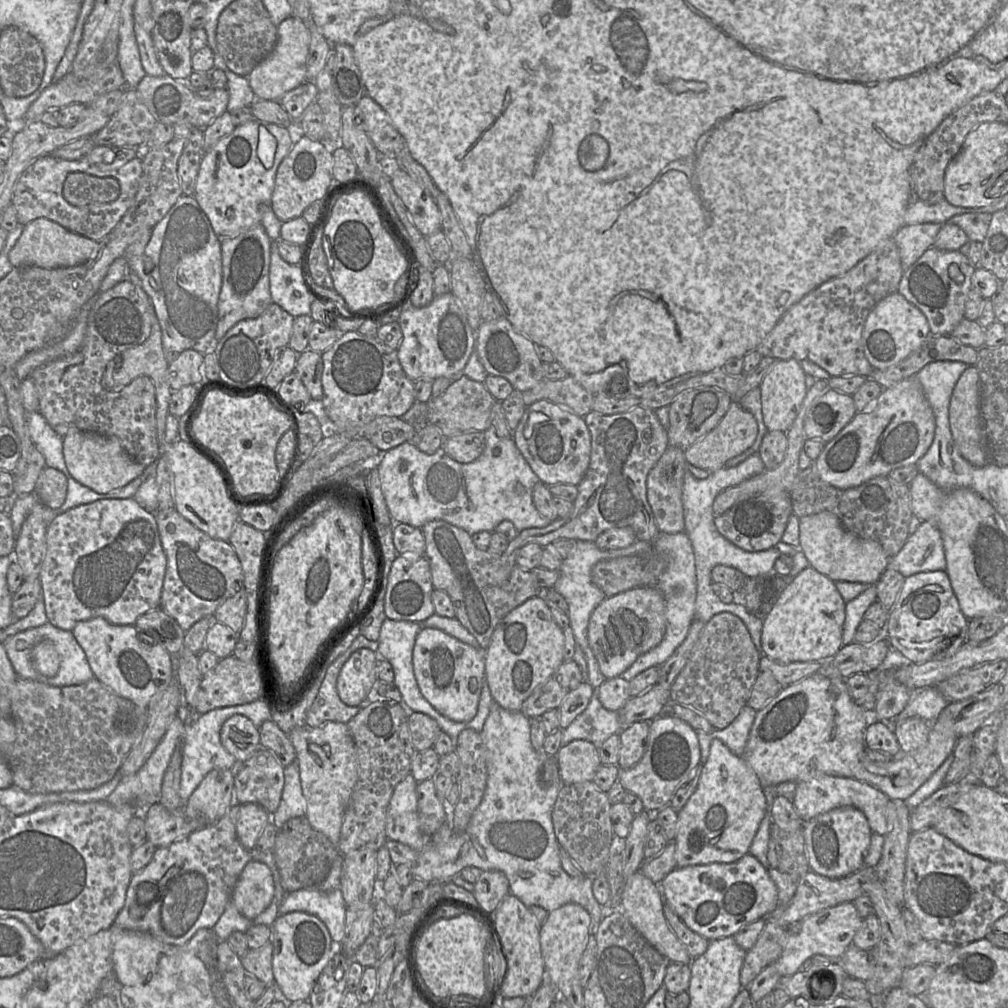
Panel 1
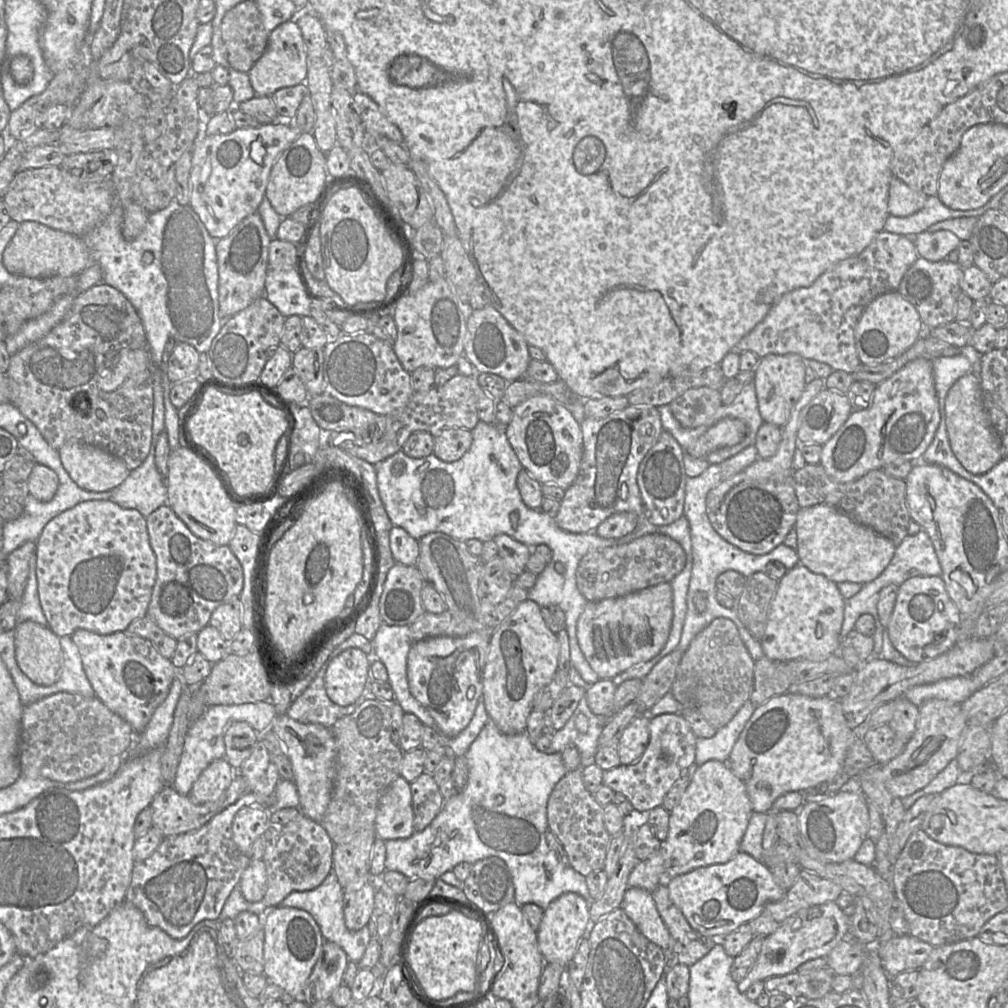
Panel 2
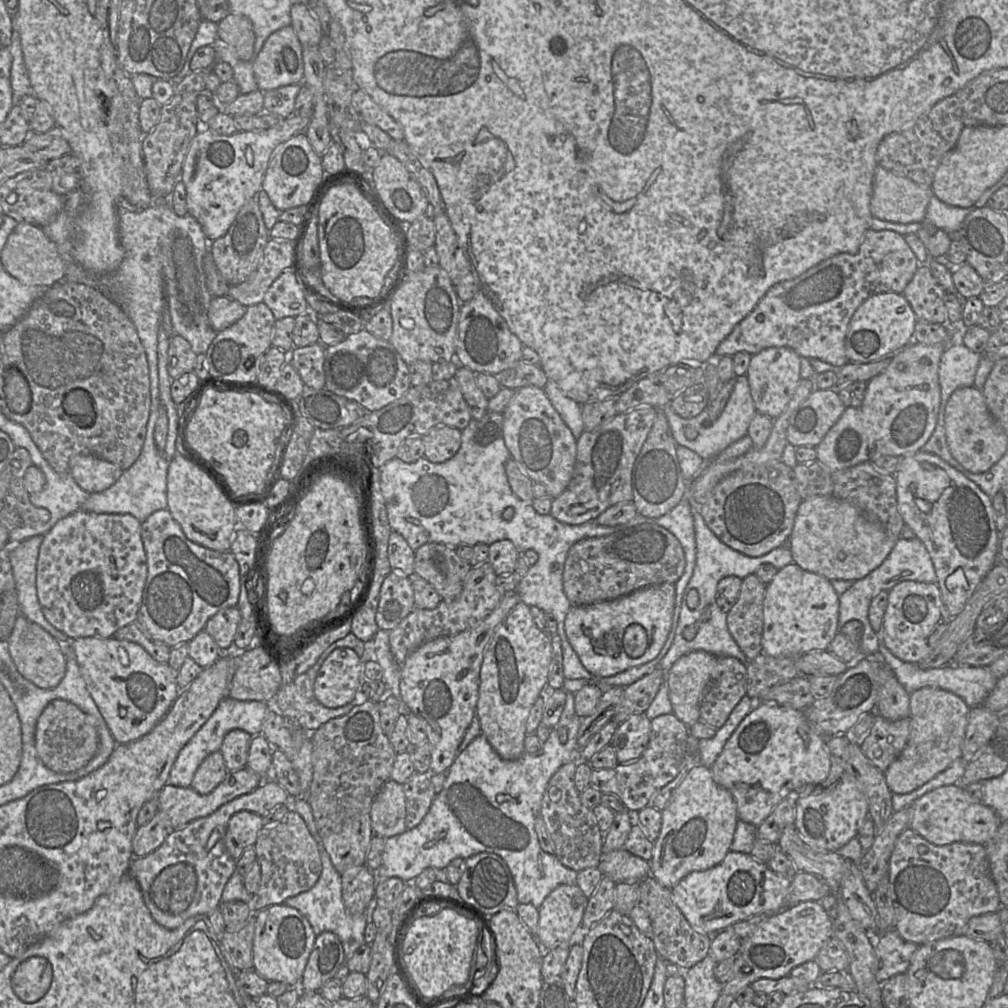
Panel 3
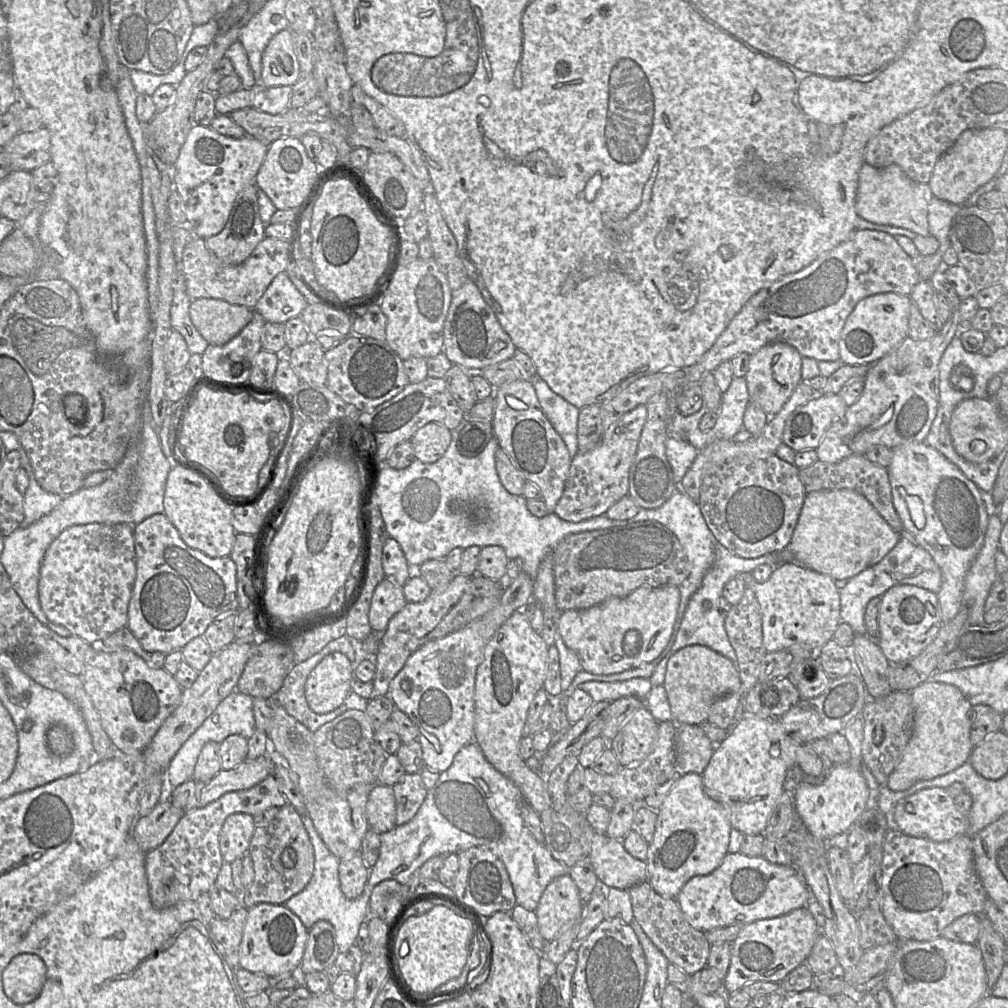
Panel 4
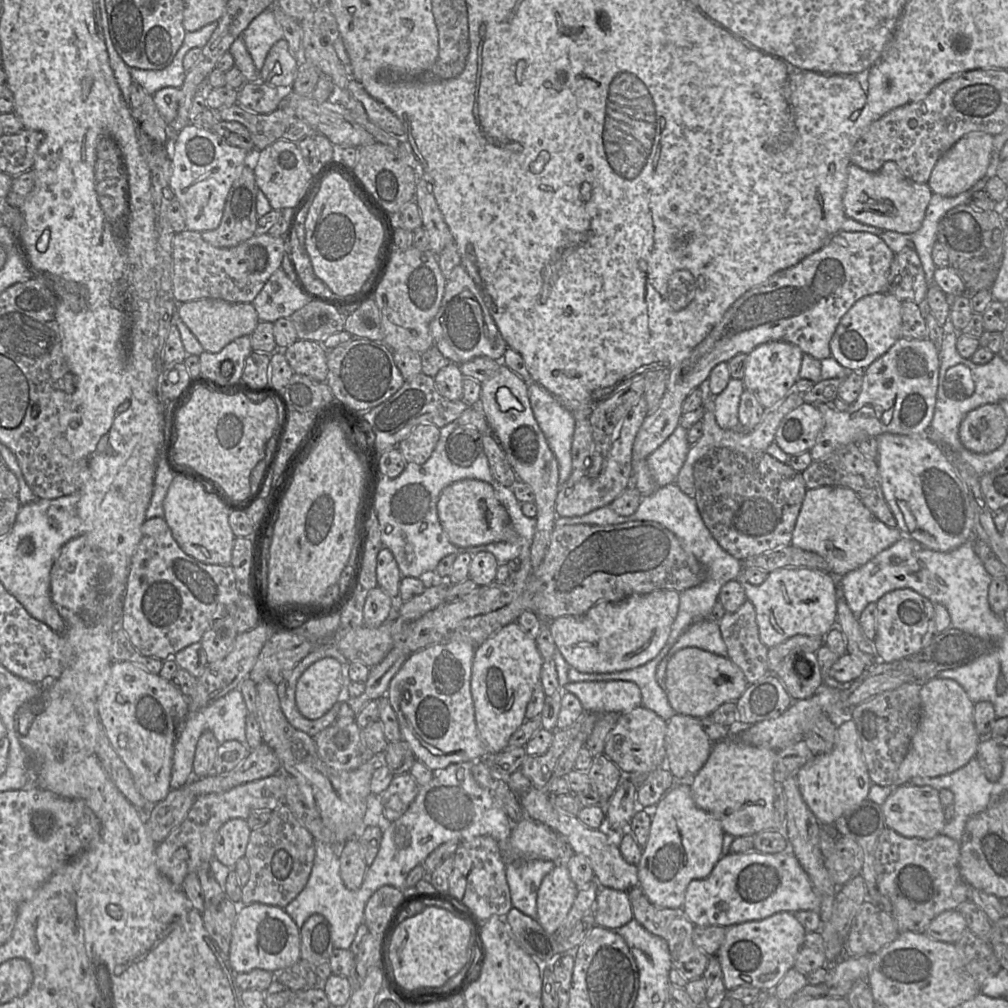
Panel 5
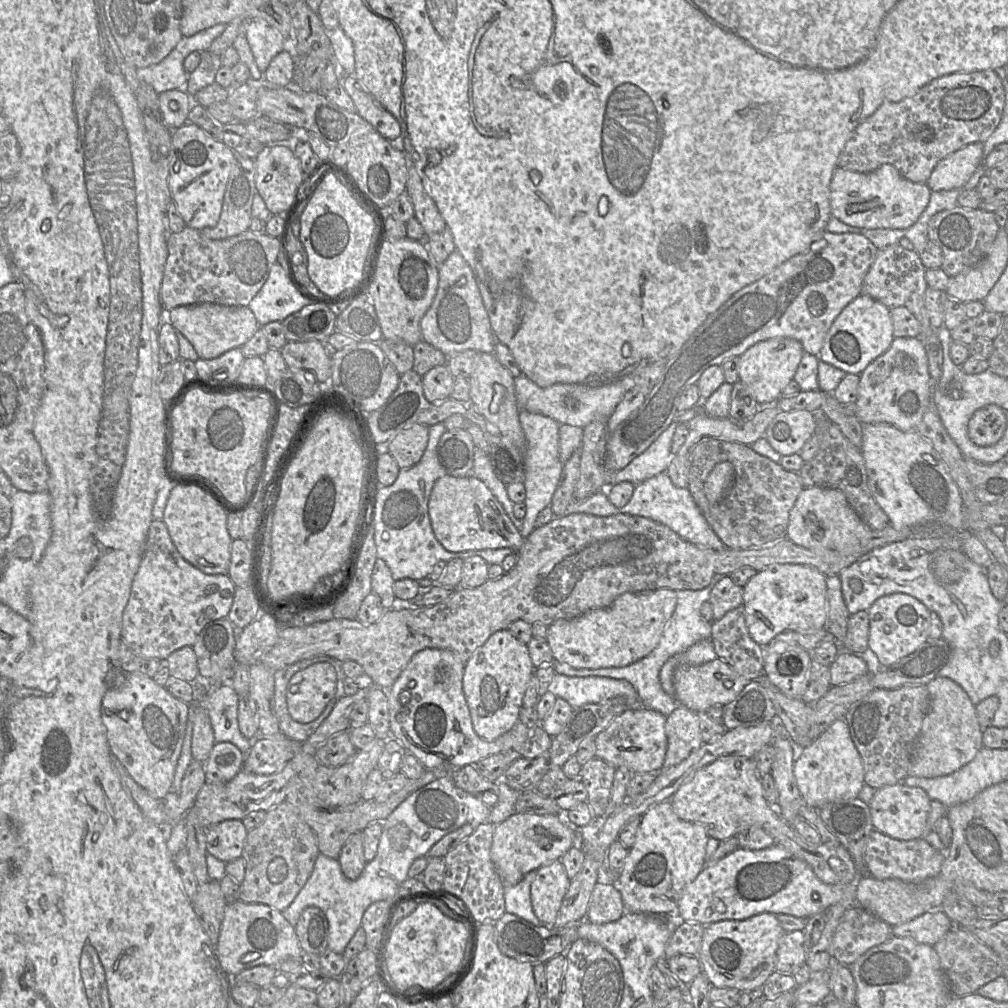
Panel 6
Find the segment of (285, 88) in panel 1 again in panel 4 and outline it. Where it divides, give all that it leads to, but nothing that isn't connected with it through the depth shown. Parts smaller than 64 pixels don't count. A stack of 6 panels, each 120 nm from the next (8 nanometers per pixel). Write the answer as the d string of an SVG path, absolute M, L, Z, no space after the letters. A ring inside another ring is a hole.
M285 29L271 38L262 55L261 83L293 86L301 76L293 43L293 31Z

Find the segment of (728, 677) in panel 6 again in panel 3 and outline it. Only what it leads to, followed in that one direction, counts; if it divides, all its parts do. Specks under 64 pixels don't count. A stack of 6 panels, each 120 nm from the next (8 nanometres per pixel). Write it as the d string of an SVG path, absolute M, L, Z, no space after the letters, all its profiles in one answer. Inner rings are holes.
M703 650L680 657L666 673L673 712L689 728L700 720L700 707L710 682L718 676L718 657Z

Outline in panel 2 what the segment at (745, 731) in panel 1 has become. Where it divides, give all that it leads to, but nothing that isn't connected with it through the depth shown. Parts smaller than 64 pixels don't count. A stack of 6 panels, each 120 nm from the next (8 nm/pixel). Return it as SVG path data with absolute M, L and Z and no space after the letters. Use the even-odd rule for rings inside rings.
M748 700L728 724L717 730L711 738L696 739L695 763L701 766L709 760L727 762L746 723L754 713L756 705Z

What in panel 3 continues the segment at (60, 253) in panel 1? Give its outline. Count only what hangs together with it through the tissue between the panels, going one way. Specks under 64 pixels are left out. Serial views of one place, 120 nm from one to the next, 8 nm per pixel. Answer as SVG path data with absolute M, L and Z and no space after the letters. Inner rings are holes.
M20 222L8 236L1 253L4 269L21 283L30 286L51 286L64 279L65 261L57 245L50 240L43 228L27 222Z

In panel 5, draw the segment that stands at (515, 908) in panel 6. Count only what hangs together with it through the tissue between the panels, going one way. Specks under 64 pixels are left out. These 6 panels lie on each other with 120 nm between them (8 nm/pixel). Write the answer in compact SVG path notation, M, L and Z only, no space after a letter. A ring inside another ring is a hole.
M551 860L507 862L506 878L514 908L537 921L537 894L543 878L556 863Z

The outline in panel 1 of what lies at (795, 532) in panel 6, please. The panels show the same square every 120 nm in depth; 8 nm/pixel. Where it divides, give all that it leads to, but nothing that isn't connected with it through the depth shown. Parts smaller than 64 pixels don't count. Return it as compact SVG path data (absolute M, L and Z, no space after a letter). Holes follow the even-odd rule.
M828 511L799 518L799 541L810 566L834 582L876 585L890 561L879 543L851 533Z

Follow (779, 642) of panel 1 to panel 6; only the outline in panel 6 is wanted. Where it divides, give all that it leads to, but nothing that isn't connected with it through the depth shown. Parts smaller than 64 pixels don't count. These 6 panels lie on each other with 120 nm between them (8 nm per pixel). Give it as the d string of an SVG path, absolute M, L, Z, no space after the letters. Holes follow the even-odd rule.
M770 565L743 587L742 605L749 634L762 647L784 631L817 632L827 628L826 576L808 565Z

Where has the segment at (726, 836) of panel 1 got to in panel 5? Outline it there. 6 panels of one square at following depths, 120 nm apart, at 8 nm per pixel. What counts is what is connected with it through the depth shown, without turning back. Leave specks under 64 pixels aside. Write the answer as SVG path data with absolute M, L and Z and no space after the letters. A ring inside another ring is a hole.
M676 782L651 810L649 838L637 864L639 886L649 901L660 907L682 908L688 884L694 879L703 879L709 876L722 856L724 834L721 822L714 815L695 804L689 782Z

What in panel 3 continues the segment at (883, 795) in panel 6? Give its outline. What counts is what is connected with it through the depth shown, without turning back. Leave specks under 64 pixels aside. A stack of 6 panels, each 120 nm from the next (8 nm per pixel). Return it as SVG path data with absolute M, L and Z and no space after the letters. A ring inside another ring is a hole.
M956 785L936 788L911 804L912 817L909 828L934 845L954 842L985 845L997 832L1002 820L997 813L982 802L975 802Z

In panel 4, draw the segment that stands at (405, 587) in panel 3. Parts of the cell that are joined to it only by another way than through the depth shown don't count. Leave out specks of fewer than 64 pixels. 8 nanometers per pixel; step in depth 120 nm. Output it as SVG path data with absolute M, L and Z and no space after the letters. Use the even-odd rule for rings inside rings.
M385 579L376 587L369 610L369 623L374 633L383 633L389 621L407 604L403 589Z

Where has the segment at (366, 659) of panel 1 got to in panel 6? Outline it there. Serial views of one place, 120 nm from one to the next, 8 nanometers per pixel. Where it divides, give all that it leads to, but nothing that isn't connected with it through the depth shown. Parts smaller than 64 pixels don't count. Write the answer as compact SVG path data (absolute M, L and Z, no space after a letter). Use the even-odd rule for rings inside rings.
M317 662L297 672L286 693L290 716L302 724L314 721L335 698L337 685L336 668L329 662Z

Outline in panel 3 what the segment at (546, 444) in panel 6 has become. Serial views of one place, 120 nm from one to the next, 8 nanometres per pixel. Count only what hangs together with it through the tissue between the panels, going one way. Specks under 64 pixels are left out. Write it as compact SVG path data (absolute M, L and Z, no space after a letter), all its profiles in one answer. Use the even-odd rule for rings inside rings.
M548 379L543 388L555 410L578 440L584 431L582 405L565 396L555 381Z

